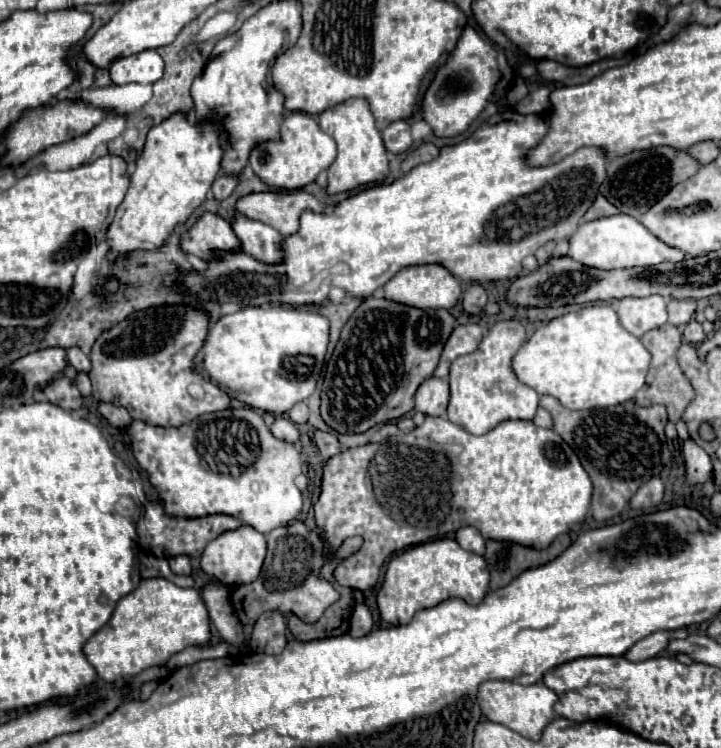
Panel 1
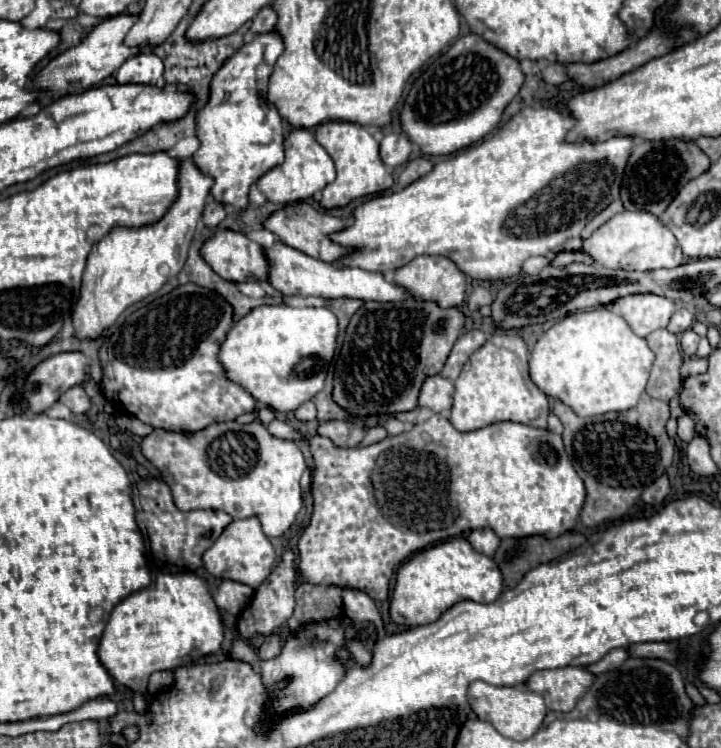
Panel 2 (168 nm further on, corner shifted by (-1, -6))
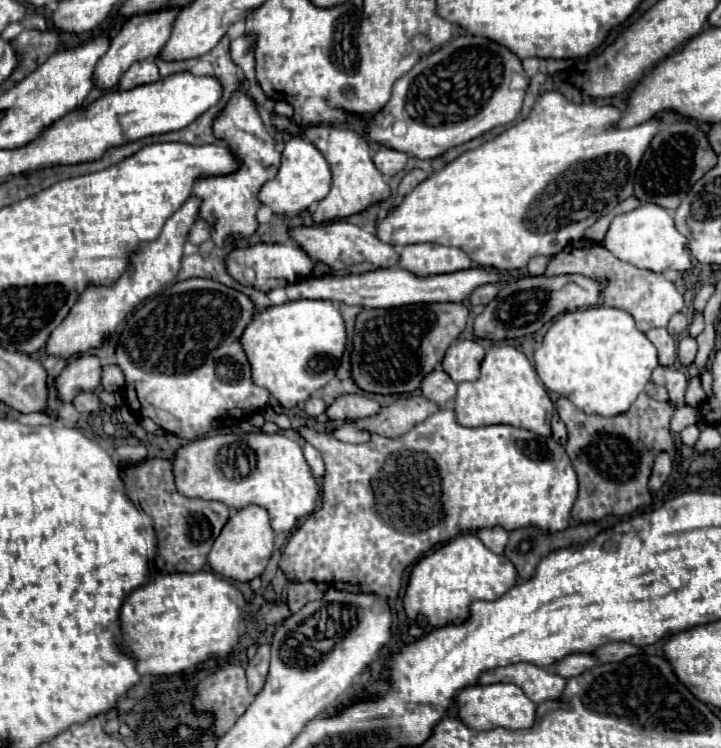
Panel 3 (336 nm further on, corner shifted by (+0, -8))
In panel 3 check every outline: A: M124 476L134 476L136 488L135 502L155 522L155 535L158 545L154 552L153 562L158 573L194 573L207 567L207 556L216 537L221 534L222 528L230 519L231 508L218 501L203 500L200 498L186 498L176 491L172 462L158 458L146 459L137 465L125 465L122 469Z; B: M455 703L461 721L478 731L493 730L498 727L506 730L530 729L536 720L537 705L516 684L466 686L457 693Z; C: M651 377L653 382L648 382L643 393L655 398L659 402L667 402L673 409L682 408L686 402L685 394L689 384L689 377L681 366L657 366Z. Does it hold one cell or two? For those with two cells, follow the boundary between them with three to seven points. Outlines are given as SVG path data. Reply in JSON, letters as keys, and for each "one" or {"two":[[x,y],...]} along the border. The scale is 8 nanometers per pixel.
{"A":"one","B":"one","C":{"two":[[653,380],[665,388],[669,400]]}}

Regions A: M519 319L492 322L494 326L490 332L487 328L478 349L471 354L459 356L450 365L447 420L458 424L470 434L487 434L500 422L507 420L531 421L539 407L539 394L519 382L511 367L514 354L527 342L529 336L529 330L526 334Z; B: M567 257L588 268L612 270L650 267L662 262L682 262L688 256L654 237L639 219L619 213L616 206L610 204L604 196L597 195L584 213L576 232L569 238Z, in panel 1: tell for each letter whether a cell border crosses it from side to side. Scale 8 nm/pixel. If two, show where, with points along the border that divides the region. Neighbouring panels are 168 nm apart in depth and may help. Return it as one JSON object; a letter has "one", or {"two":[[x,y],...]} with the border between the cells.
{"A":"one","B":{"two":[[618,213],[600,217],[582,221]]}}

